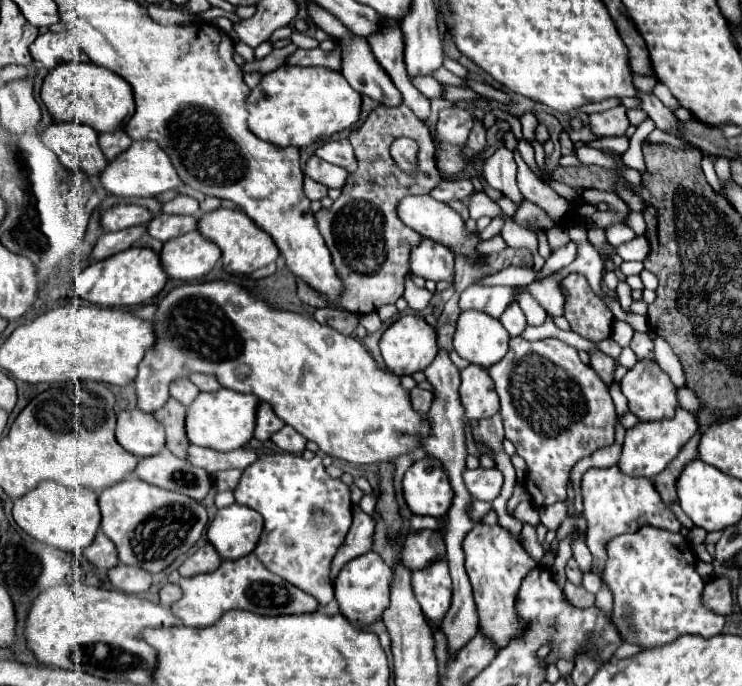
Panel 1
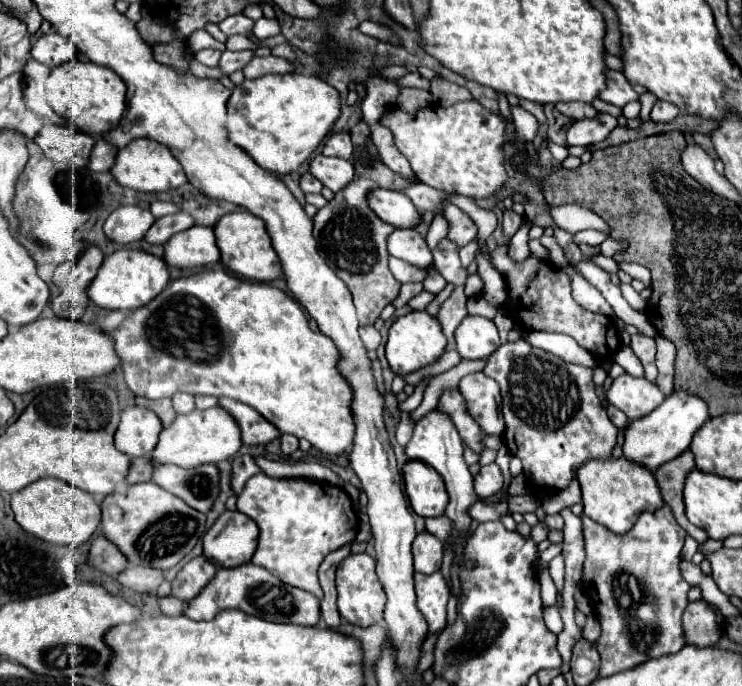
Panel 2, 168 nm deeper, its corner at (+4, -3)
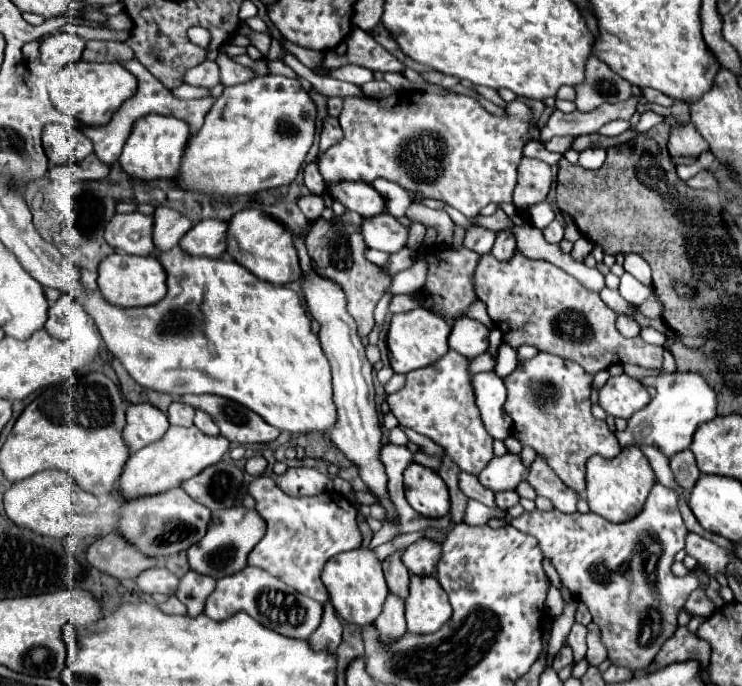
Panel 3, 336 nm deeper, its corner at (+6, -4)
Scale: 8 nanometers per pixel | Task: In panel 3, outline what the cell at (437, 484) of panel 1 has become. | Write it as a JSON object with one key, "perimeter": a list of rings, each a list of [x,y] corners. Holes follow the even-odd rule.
{"perimeter":[[[411,463],[403,473],[405,497],[423,517],[443,517],[449,511],[449,493],[437,471]]]}

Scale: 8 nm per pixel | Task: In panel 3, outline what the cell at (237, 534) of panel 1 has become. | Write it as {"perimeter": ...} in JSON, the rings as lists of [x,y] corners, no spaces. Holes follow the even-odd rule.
{"perimeter":[[[237,505],[237,507],[213,511],[207,535],[197,543],[197,547],[189,547],[189,551],[187,551],[189,565],[193,571],[209,575],[213,579],[233,575],[247,565],[249,553],[263,539],[263,535],[265,535],[265,521],[255,509]]]}

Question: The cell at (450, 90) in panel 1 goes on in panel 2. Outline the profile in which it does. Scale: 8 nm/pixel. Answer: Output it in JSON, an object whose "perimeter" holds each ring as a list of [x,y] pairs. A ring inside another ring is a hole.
{"perimeter":[[[409,72],[409,74],[401,76],[401,78],[397,78],[397,82],[399,82],[399,88],[405,88],[405,86],[417,86],[417,88],[429,90],[429,80],[425,80],[419,72]]]}

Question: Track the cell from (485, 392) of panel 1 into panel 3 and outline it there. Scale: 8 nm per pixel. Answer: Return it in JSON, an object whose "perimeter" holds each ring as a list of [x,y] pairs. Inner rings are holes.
{"perimeter":[[[495,371],[477,373],[471,377],[471,387],[475,395],[475,405],[479,407],[481,421],[487,429],[487,433],[493,439],[507,439],[513,427],[511,417],[505,413],[505,385],[501,377],[495,375]]]}

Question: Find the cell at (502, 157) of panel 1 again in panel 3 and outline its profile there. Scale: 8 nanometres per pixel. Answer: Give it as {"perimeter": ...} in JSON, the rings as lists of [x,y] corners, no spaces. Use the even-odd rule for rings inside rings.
{"perimeter":[[[507,229],[507,231],[499,231],[495,245],[491,249],[491,253],[499,259],[499,261],[507,261],[515,251],[515,235]]]}

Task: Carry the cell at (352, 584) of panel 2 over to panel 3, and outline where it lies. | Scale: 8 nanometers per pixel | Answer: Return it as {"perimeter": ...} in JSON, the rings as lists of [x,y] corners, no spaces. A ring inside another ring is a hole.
{"perimeter":[[[355,549],[349,553],[339,553],[337,557],[329,559],[321,573],[321,581],[329,591],[329,597],[337,615],[347,623],[355,623],[359,627],[371,625],[375,621],[375,617],[381,613],[383,603],[389,595],[389,589],[381,571],[381,561],[375,557],[371,549]]]}

